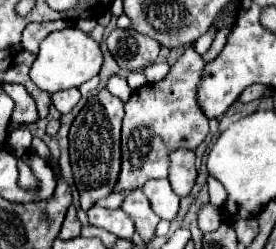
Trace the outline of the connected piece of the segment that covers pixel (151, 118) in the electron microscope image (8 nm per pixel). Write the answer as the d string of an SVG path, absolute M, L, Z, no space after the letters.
M188 46L184 54L170 68L168 76L160 82L146 84L134 90L130 100L124 104L126 114L122 122L122 168L114 192L132 192L142 188L148 180L168 176L168 154L176 148L194 150L208 134L208 118L198 106L198 84L202 80L206 62L196 54L194 46Z

